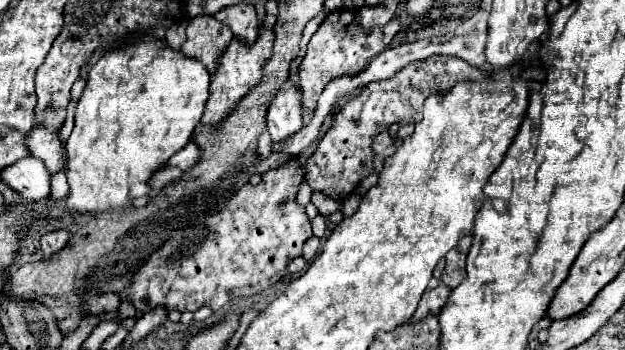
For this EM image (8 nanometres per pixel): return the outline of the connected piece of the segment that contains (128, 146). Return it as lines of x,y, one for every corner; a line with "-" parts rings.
155,37
135,39
119,49
107,51
89,71
85,91
77,105
77,121
67,139
67,179
71,193
67,209
79,213
103,213
109,207
131,205
131,199
151,191
149,177
179,149
187,145
201,119
209,97
209,71
199,59
185,57

